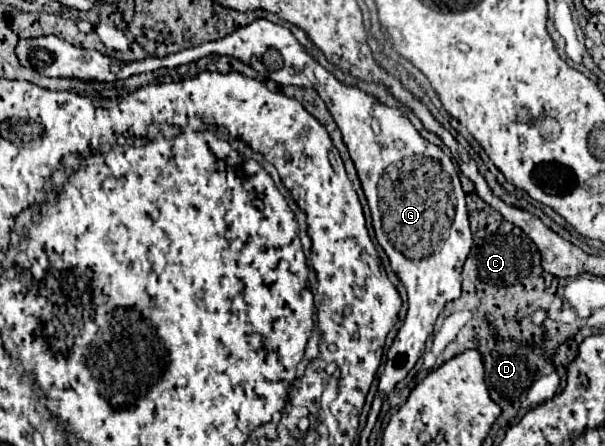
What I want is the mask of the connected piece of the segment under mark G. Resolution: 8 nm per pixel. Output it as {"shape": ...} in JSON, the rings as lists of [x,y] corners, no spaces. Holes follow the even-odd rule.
{"shape":[[[258,18],[224,38],[168,54],[164,58],[150,56],[136,62],[120,62],[120,72],[116,72],[116,68],[112,68],[112,60],[108,60],[108,56],[100,54],[98,50],[76,48],[58,36],[20,40],[16,46],[20,64],[26,68],[30,64],[30,68],[44,76],[98,82],[114,82],[132,74],[152,72],[156,68],[176,68],[210,54],[234,56],[278,84],[316,88],[320,98],[326,102],[358,170],[362,190],[372,210],[376,238],[388,254],[392,270],[398,274],[408,292],[406,320],[388,350],[388,360],[378,381],[380,392],[392,392],[394,386],[406,378],[406,374],[422,356],[426,338],[432,334],[434,322],[444,304],[460,296],[460,272],[474,240],[468,219],[466,194],[462,190],[455,165],[438,146],[420,136],[420,132],[412,126],[400,108],[386,106],[360,88],[336,80],[334,74],[322,68],[300,46],[288,28],[266,18]],[[444,170],[448,170],[448,174]],[[452,186],[456,198],[452,194]]]}

